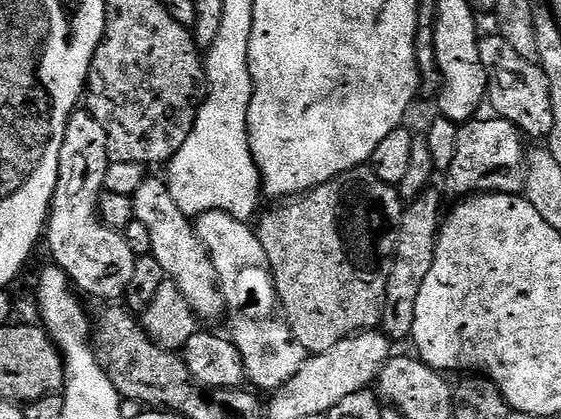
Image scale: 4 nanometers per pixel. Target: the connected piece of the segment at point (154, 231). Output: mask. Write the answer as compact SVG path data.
M148 176L137 188L133 196L135 202L135 220L145 223L151 240L150 255L155 257L166 276L189 299L196 318L215 321L223 313L223 297L215 290L217 274L211 254L208 253L201 239L195 236L192 218L173 203L171 193L167 190L166 180Z

